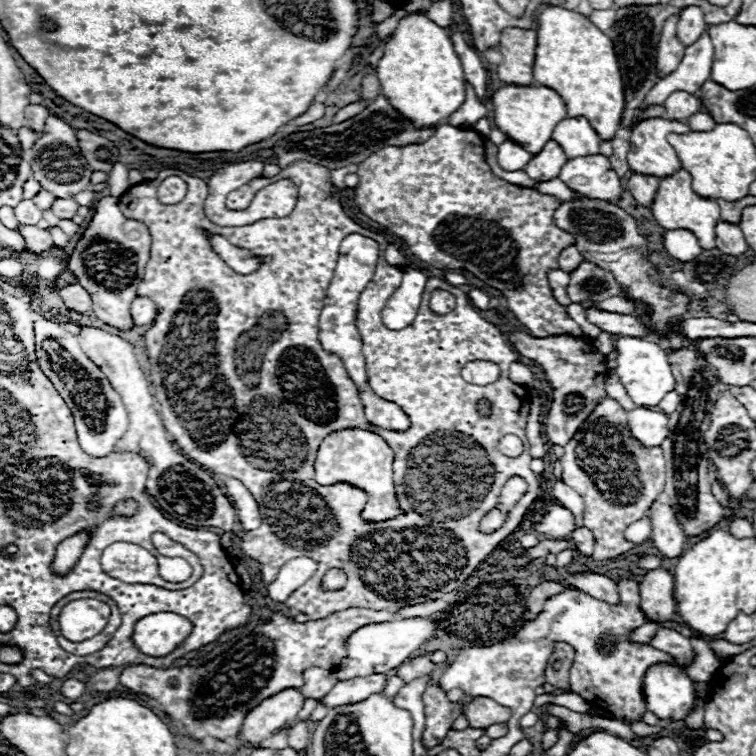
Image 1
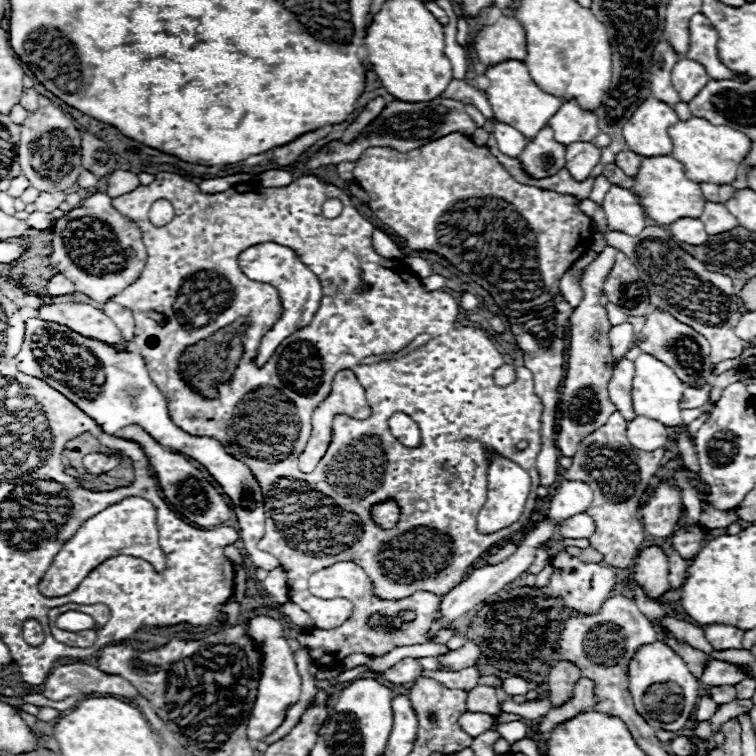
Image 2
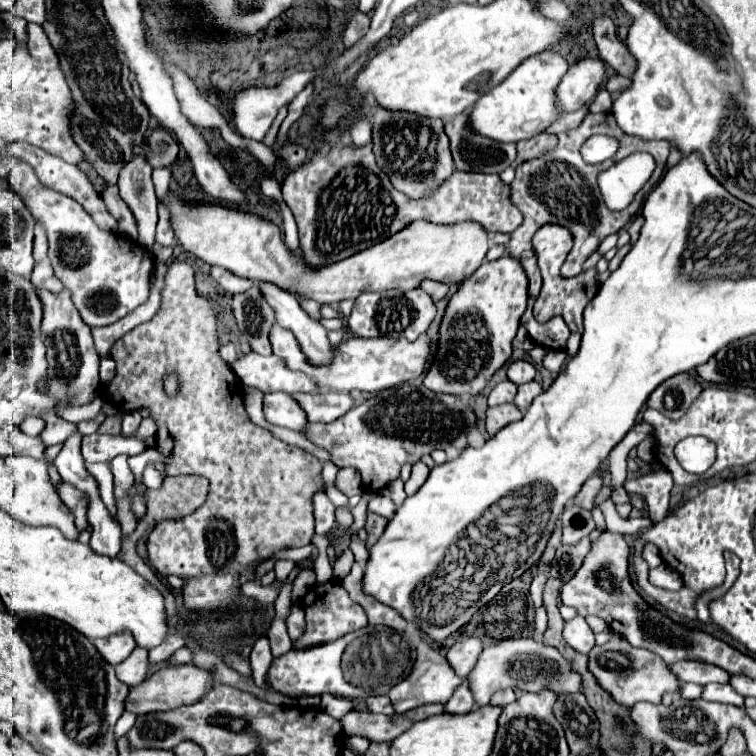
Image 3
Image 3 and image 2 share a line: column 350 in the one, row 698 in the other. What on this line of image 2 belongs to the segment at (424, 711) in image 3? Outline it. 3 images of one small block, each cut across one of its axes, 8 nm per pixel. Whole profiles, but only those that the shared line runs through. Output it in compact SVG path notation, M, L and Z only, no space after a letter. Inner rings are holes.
M712 686L710 688L710 698L716 704L726 704L734 700L734 686Z

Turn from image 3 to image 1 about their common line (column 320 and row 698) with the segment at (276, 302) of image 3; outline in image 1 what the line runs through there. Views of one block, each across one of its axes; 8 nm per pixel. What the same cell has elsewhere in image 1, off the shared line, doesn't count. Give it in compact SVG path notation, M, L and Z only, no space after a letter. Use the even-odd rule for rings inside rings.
M372 674L366 678L356 678L356 680L340 680L326 696L324 704L328 708L342 706L342 704L354 704L360 700L366 700L372 694L378 694L384 690L388 676L386 674Z

